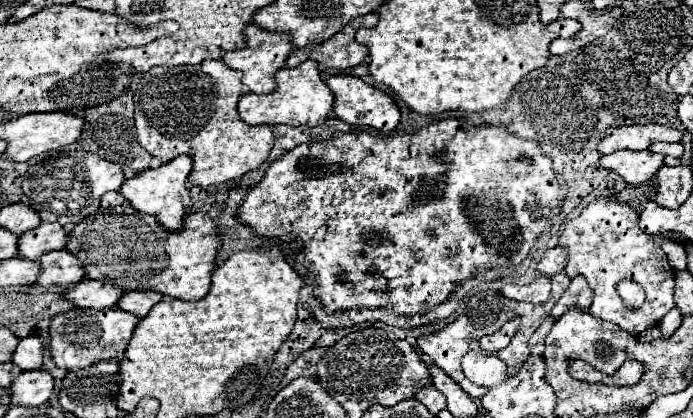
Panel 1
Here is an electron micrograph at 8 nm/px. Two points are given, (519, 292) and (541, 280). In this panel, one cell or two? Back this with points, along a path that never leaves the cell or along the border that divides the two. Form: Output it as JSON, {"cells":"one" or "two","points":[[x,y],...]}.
{"cells":"one","points":[[522,292]]}

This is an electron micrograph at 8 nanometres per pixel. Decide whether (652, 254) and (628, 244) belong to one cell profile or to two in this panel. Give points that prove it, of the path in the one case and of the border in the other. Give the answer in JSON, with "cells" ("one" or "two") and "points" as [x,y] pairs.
{"cells":"one","points":[[640,252]]}

